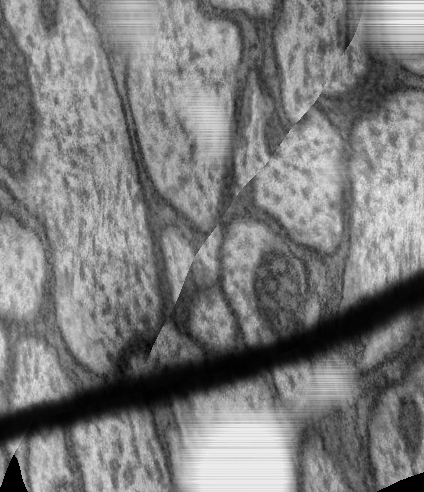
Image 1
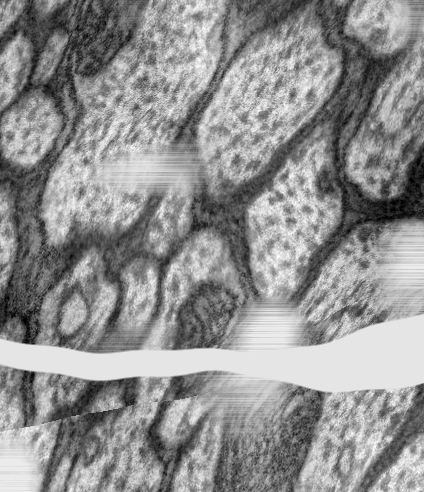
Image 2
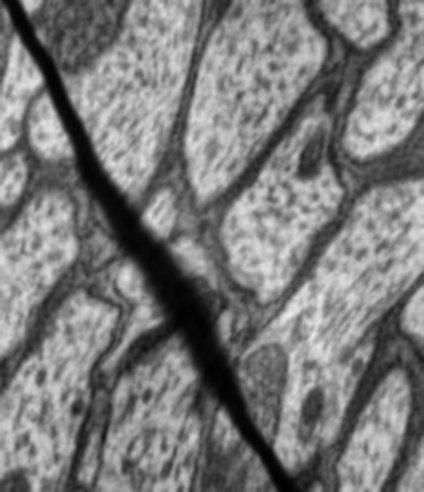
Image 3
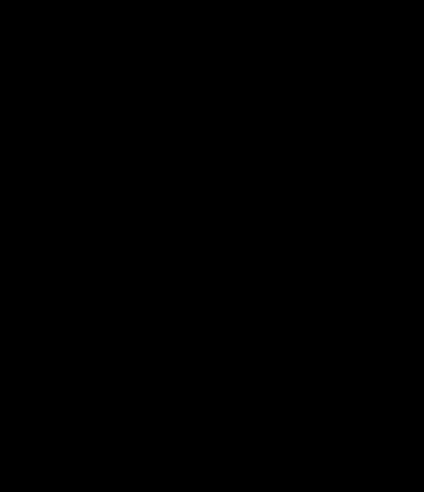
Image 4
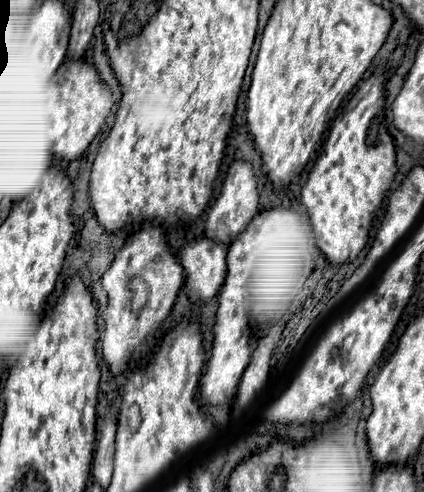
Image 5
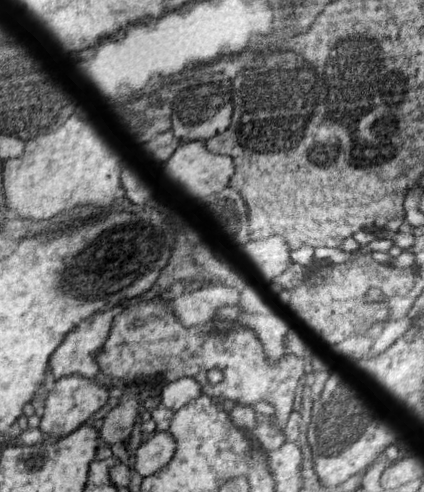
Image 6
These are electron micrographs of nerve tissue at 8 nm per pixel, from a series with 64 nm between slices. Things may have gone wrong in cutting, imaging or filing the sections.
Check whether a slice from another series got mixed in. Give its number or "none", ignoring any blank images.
6

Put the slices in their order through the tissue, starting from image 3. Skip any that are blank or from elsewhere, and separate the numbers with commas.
3, 1, 5, 2

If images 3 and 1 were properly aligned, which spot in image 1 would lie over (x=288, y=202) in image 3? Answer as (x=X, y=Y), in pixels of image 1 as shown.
(x=294, y=156)

